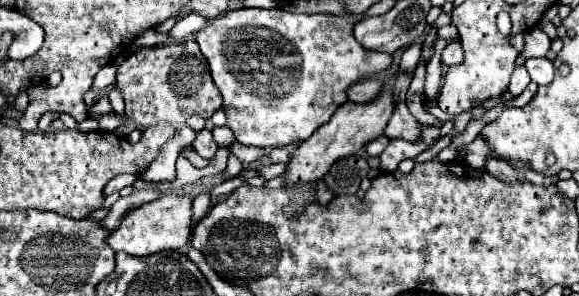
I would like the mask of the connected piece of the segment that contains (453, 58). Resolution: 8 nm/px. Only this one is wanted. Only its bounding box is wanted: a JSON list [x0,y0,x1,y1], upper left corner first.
[441,42,463,66]

